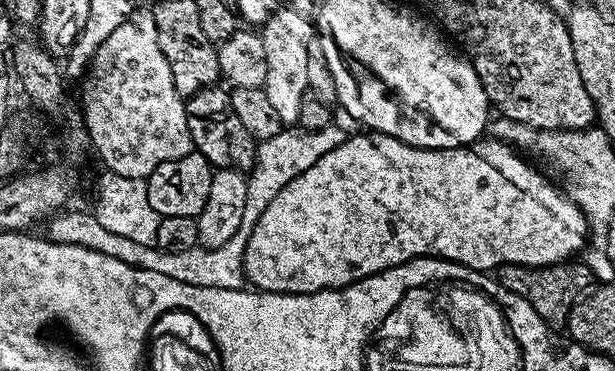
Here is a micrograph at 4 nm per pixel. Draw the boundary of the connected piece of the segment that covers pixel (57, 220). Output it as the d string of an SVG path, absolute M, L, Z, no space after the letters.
M328 125L323 127L323 131L285 127L279 135L258 144L257 159L247 175L247 207L243 211L243 223L239 231L235 231L235 235L231 235L231 239L227 239L227 243L223 243L223 247L218 249L198 247L191 251L163 253L156 245L144 246L127 239L126 236L115 235L114 232L107 231L92 212L80 213L73 208L50 216L47 221L49 226L43 230L44 236L55 243L78 245L91 251L99 251L103 255L111 255L111 259L119 259L137 269L159 271L159 275L171 275L171 279L179 279L179 283L191 283L195 287L246 288L245 248L257 220L263 215L263 211L267 211L271 199L275 199L275 195L279 195L279 191L283 191L283 187L291 183L291 179L303 175L307 167L315 167L315 163L319 163L319 159L323 159L327 151L335 151L335 147L339 147L339 143L345 141L346 130L341 130L339 125Z

